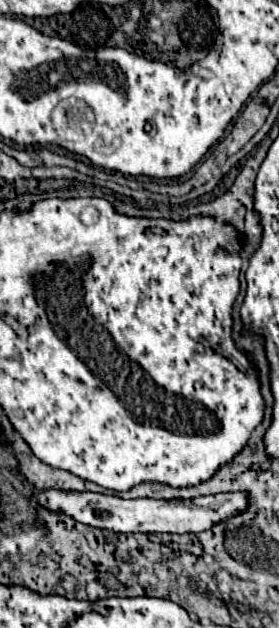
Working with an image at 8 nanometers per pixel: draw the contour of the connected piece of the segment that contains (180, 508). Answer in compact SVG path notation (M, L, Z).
M47 490L37 494L37 504L49 506L51 510L61 510L75 518L77 522L113 530L113 532L201 532L227 520L229 516L241 512L247 506L247 496L241 492L237 494L215 494L215 496L199 496L191 500L153 500L153 498L139 498L139 500L123 500L119 496L105 496L95 492L61 492L61 490Z

